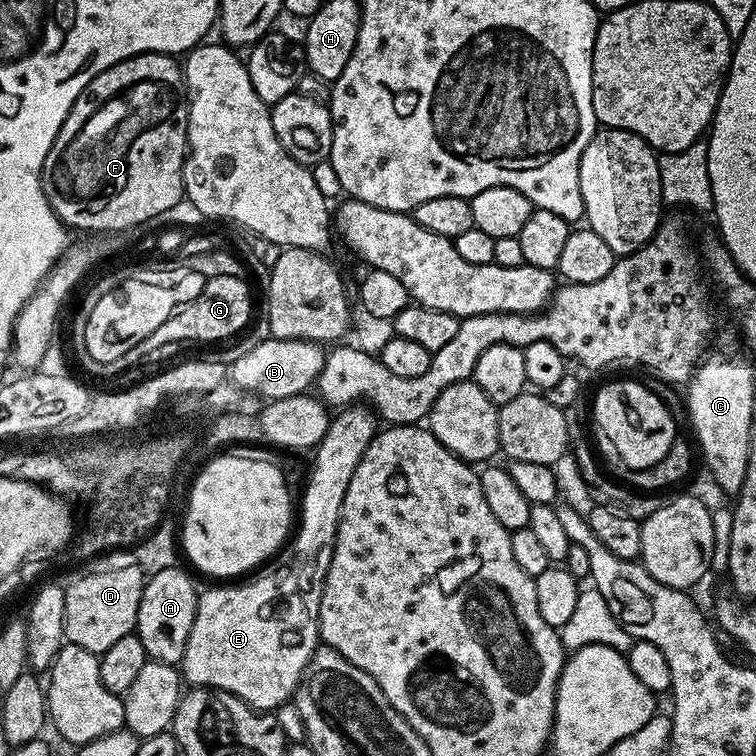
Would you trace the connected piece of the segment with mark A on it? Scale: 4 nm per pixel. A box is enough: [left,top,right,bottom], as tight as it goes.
[135,566,198,664]

